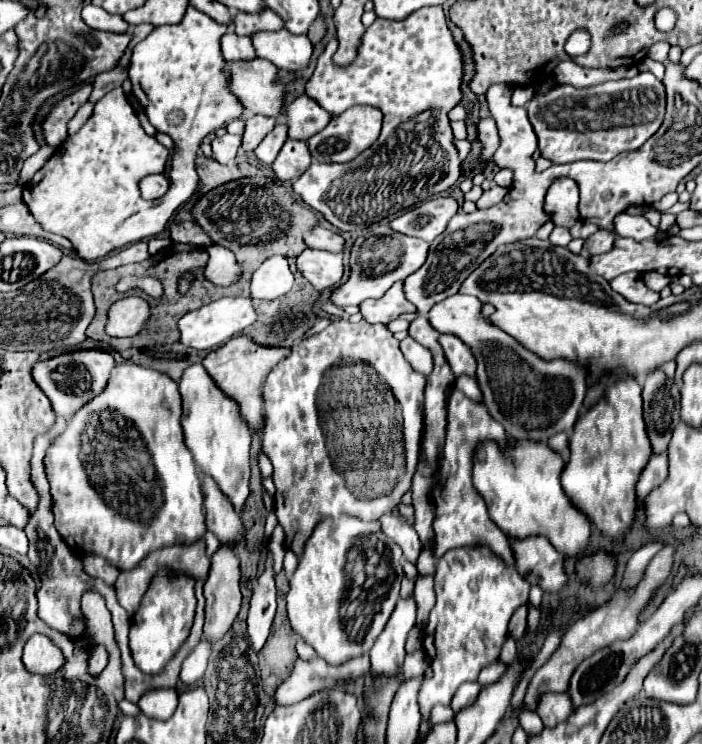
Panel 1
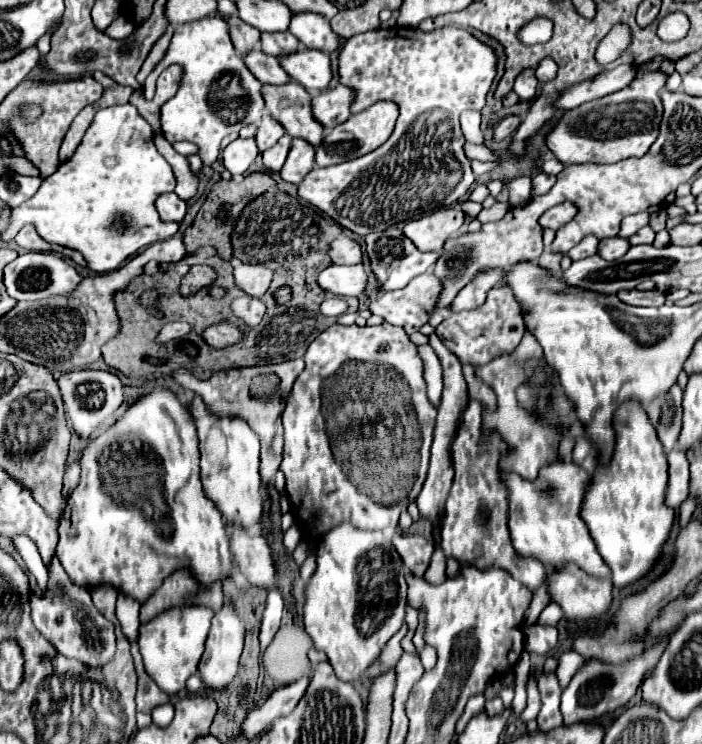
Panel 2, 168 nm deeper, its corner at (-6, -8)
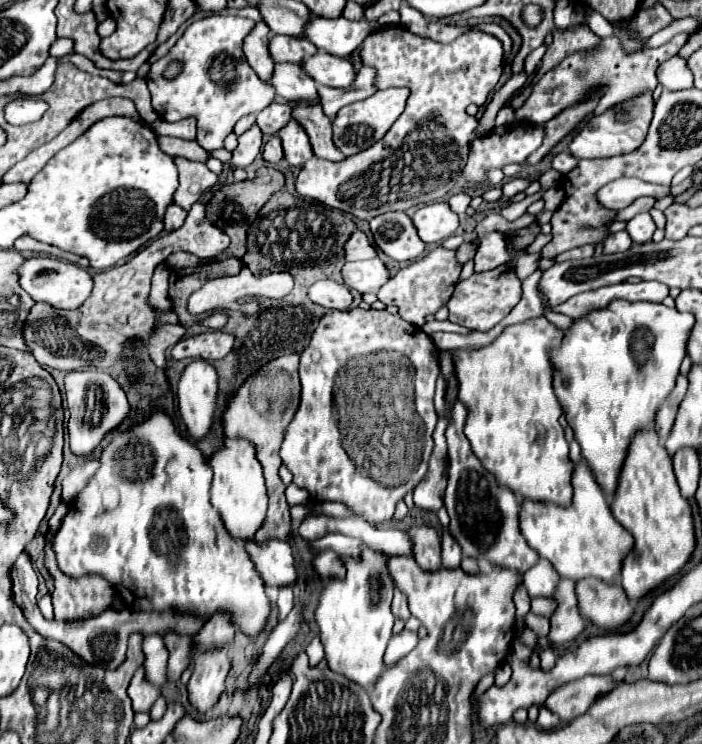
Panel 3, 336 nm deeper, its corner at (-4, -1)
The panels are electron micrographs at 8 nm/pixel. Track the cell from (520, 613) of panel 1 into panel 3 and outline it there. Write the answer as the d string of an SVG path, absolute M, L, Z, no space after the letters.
M539 559L535 567L531 567L523 575L523 585L529 593L529 597L551 597L555 587L559 583L559 575L555 573L553 565L547 563L545 559Z

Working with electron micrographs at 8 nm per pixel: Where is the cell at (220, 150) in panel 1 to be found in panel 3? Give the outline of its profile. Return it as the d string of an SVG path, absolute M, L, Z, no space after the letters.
M253 125L249 131L245 131L239 137L239 145L233 151L231 163L235 167L249 167L255 161L255 157L259 155L261 145L263 145L263 133L261 133L259 125Z

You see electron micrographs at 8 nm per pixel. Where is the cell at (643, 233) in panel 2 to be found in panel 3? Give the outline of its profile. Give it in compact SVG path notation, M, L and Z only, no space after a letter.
M639 213L639 215L635 215L627 223L627 233L631 235L631 239L635 243L647 243L647 241L651 241L655 229L657 229L657 225L655 225L655 221L651 219L649 213Z

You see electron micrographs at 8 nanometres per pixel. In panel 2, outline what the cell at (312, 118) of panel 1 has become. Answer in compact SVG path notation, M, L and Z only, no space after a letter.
M329 86L327 90L321 90L319 94L313 96L313 116L317 116L317 122L329 132L337 124L345 122L351 116L351 112L349 112L351 98L353 98L353 92L349 88L345 88L345 86Z

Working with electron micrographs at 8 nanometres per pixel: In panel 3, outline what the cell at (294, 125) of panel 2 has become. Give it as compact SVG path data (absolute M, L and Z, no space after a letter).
M297 105L293 107L293 119L307 131L313 153L327 161L343 161L345 155L335 147L331 133L331 119L323 113L319 105Z

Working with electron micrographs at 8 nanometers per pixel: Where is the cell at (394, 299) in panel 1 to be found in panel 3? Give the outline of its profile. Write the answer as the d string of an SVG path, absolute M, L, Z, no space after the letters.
M435 247L425 257L419 257L411 263L407 263L395 277L391 277L377 293L379 301L385 305L395 305L399 309L399 315L417 327L423 327L427 315L435 315L451 297L455 283L459 281L463 265L457 261L457 249L445 249Z

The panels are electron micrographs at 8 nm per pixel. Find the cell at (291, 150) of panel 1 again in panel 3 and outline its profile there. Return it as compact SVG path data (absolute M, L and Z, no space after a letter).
M291 119L281 131L279 137L283 141L283 151L285 151L285 159L289 161L289 165L303 165L305 161L309 161L313 157L311 151L311 143L309 137L305 133L305 129Z

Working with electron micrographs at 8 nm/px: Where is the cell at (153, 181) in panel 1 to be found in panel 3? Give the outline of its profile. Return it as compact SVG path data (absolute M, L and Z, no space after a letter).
M175 203L169 205L169 209L167 209L167 213L165 213L165 231L169 233L169 231L179 229L179 227L183 225L185 217L187 217L187 211L183 211L181 207L177 207Z

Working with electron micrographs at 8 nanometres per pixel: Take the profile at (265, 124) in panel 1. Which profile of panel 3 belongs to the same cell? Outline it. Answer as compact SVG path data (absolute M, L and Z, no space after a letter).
M273 101L257 115L257 125L265 135L271 135L271 133L277 133L281 127L285 127L289 119L291 119L291 105Z

